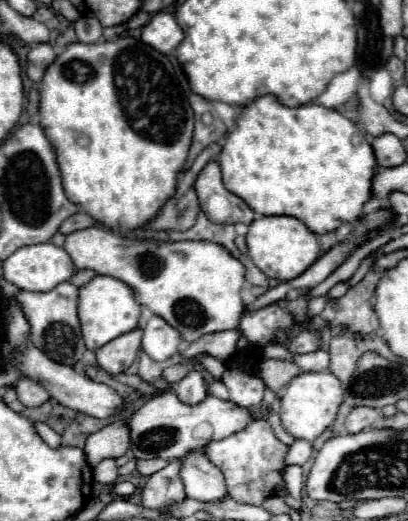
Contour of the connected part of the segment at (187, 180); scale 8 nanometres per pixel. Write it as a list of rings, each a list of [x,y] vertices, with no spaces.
[[[211,144],[207,146],[197,160],[193,162],[193,166],[185,172],[179,174],[179,184],[177,184],[177,194],[165,204],[165,208],[159,212],[159,216],[149,224],[149,228],[153,230],[187,230],[193,226],[197,212],[199,212],[199,204],[197,204],[197,194],[193,192],[193,184],[201,172],[201,168],[209,162],[209,160],[217,160],[217,156],[221,154],[221,144]]]

